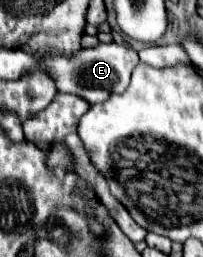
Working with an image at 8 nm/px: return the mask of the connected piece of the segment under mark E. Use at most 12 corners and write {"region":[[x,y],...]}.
{"region":[[108,43],[48,57],[58,91],[94,105],[124,93],[140,59]]}

